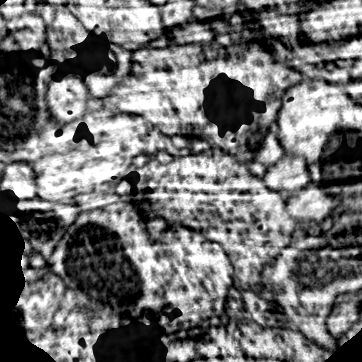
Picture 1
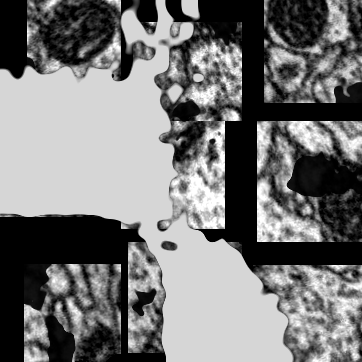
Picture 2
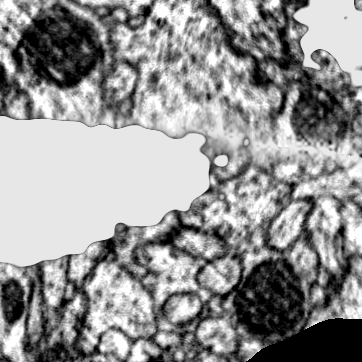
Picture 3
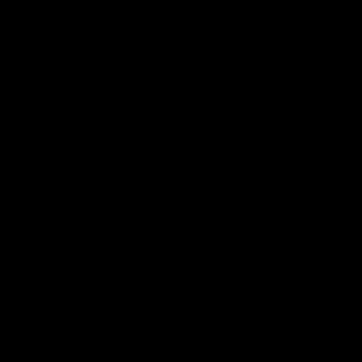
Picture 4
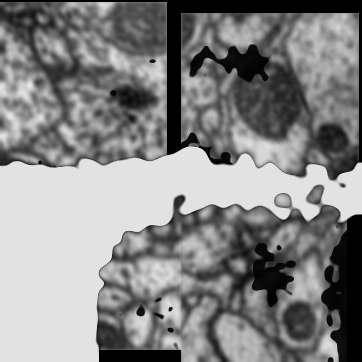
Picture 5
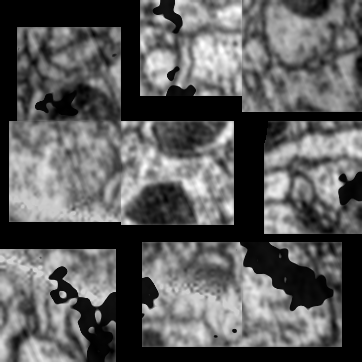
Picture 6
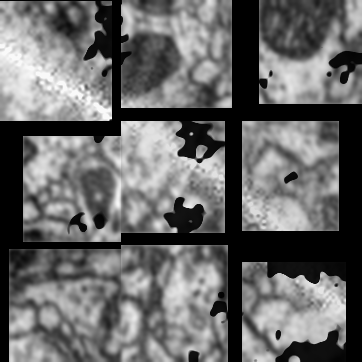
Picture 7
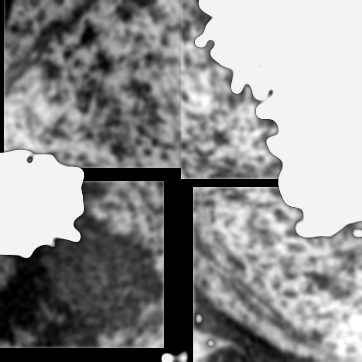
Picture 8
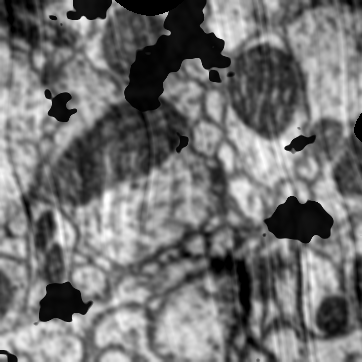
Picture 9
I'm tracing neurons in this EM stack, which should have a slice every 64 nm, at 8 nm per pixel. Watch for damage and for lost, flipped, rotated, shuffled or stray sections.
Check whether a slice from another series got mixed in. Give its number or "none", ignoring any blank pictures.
8

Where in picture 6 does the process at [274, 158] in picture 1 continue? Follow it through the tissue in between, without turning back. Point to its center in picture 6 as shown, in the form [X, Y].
[254, 57]

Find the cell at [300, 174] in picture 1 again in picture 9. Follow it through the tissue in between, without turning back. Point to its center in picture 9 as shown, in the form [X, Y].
[206, 137]

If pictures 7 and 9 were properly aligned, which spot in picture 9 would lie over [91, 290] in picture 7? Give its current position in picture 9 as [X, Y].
[57, 332]

